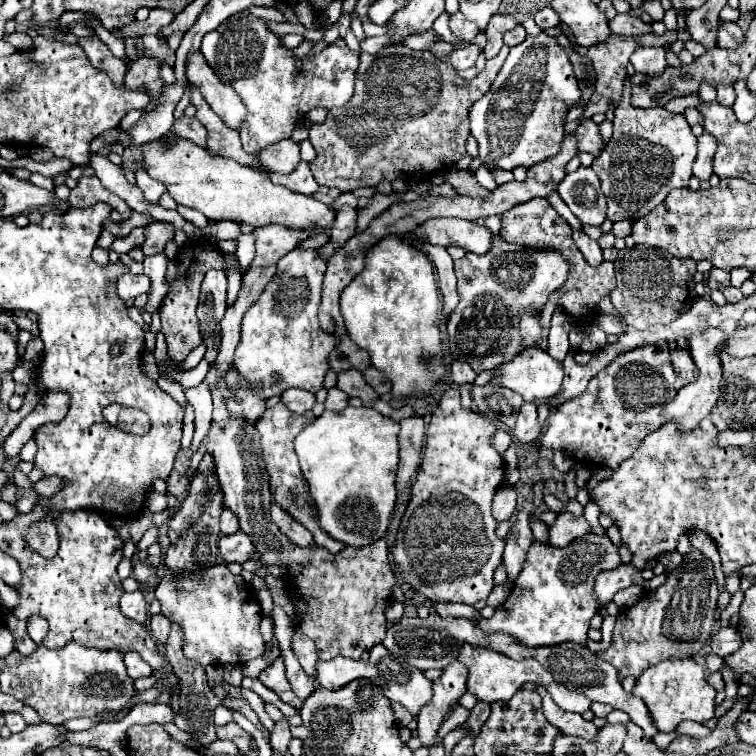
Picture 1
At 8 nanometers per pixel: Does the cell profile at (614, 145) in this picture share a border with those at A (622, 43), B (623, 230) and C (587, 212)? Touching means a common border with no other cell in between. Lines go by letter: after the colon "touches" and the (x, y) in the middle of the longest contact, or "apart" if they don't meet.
A: touches (621, 93)
B: touches (623, 219)
C: touches (601, 189)

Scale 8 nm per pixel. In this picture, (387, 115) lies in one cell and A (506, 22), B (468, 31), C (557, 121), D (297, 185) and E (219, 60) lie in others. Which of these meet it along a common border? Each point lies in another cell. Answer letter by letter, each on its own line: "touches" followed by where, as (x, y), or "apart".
A: touches (497, 53)
B: apart
C: touches (486, 92)
D: touches (312, 175)
E: touches (353, 92)

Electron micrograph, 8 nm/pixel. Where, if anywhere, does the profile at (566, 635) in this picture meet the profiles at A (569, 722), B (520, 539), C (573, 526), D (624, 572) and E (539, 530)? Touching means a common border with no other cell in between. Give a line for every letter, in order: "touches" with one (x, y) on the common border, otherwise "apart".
A: apart
B: touches (524, 561)
C: touches (571, 542)
D: touches (595, 579)
E: touches (542, 542)

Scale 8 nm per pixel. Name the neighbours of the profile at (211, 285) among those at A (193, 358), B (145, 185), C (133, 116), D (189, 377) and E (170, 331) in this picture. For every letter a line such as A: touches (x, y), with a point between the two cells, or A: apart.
A: touches (206, 349)
B: apart
C: apart
D: touches (208, 361)
E: touches (199, 301)

